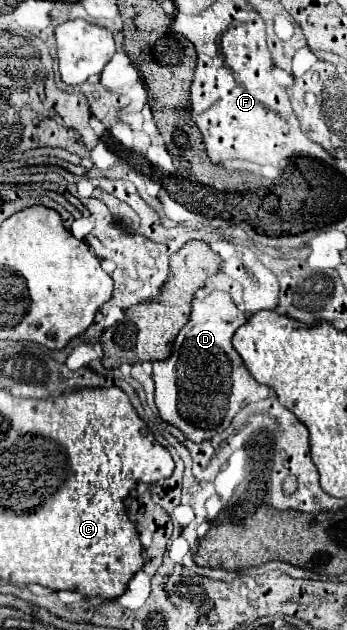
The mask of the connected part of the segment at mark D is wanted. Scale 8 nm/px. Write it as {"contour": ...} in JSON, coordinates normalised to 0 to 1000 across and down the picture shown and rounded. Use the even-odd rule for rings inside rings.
{"contour":[[[617,462],[588,475],[559,475],[548,510],[513,529],[496,563],[478,573],[444,576],[438,602],[450,611],[455,656],[467,668],[513,678],[559,703],[640,687],[697,646],[755,637],[778,624],[767,611],[732,605],[669,551],[669,532],[697,513],[709,513],[709,500],[657,465]]]}

